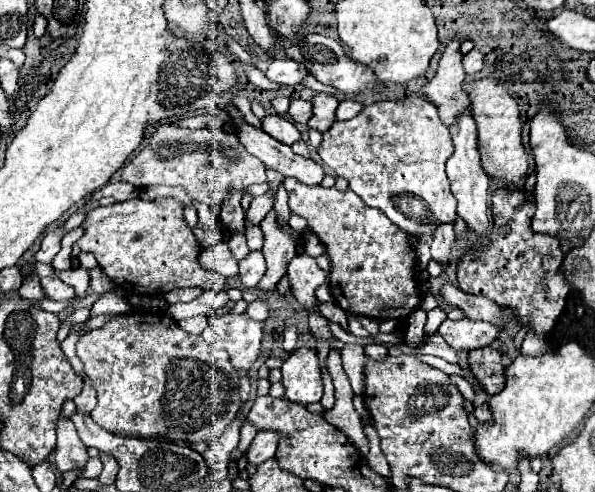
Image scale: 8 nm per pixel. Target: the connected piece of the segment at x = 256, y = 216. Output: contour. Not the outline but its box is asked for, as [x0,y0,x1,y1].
[246,193,274,223]

